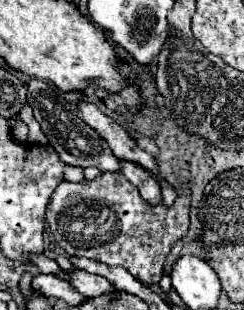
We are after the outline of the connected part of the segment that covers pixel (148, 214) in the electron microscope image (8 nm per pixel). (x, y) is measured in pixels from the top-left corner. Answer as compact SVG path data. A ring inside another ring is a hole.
M102 172L94 180L78 184L64 180L58 184L46 208L46 220L56 244L68 256L82 256L110 266L122 266L142 284L158 284L172 244L178 242L190 226L188 204L188 184L182 186L172 208L166 208L164 204L150 208L148 204L142 204L142 198L124 174Z

